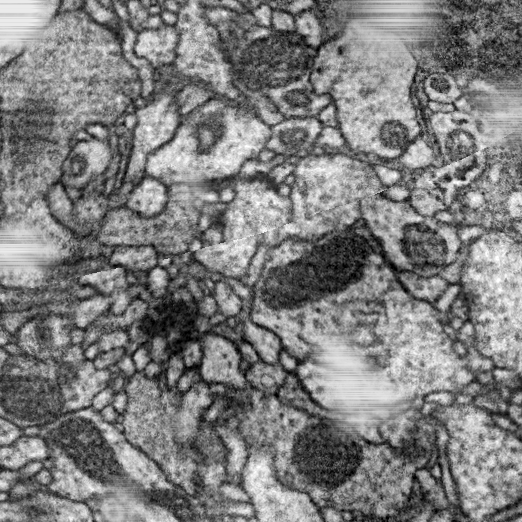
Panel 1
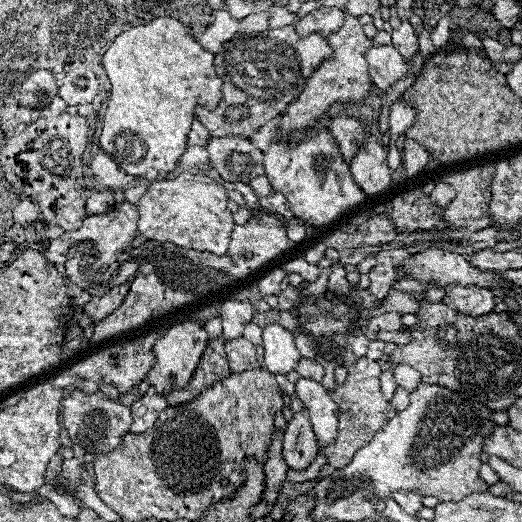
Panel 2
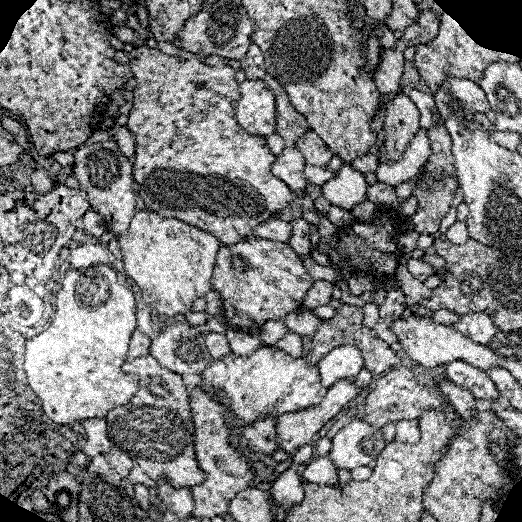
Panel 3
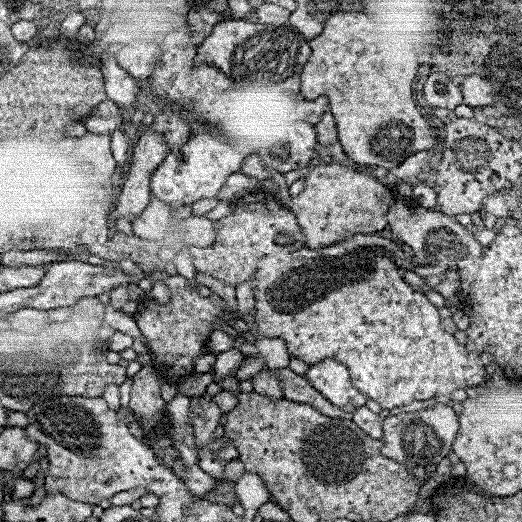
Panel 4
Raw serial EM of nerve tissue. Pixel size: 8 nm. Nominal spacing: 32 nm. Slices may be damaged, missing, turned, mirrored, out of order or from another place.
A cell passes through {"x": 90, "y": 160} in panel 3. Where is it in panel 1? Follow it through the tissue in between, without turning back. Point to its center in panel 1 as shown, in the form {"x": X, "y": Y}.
{"x": 410, "y": 242}

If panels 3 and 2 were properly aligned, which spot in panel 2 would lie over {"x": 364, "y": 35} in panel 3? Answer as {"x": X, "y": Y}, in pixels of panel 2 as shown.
{"x": 234, "y": 503}

